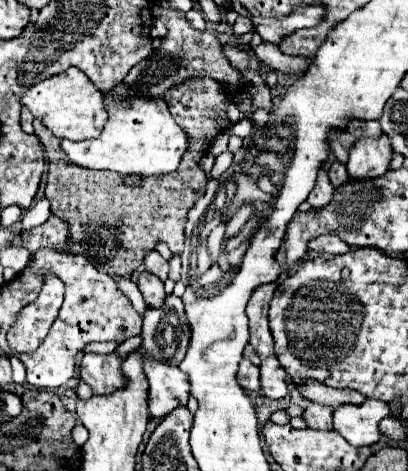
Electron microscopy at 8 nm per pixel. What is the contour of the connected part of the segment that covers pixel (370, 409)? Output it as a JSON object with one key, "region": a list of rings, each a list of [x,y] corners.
{"region":[[[366,399],[364,405],[342,405],[334,409],[334,429],[354,447],[372,447],[380,439],[378,423],[390,415],[386,403]]]}

